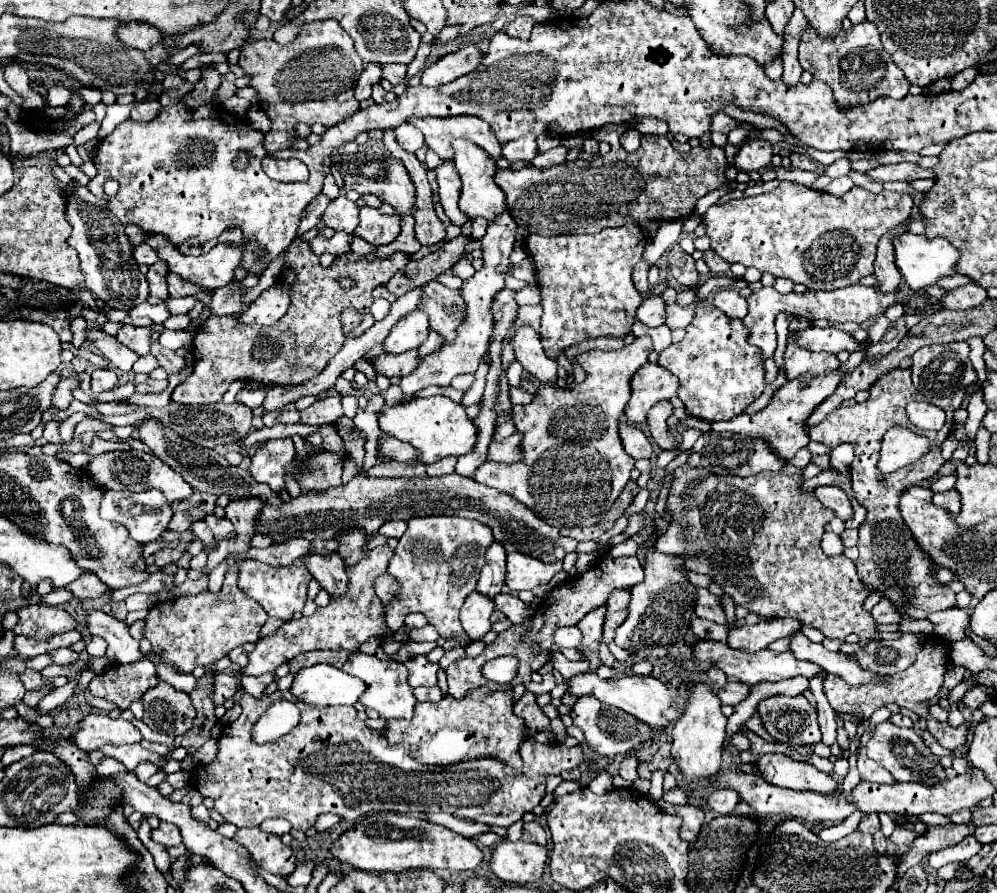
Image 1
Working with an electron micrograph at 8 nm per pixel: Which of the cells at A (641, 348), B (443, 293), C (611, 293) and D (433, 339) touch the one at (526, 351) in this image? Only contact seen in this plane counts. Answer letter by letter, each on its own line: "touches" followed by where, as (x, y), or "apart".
A: touches (548, 382)
B: apart
C: touches (543, 349)
D: apart

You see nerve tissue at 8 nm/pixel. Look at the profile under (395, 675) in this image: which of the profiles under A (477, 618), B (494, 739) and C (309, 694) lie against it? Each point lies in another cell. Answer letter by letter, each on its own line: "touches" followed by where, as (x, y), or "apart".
A: apart
B: touches (404, 719)
C: touches (357, 678)

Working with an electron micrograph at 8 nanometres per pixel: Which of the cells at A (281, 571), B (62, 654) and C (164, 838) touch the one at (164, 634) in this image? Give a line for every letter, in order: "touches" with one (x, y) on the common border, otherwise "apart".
A: touches (246, 596)
B: apart
C: apart

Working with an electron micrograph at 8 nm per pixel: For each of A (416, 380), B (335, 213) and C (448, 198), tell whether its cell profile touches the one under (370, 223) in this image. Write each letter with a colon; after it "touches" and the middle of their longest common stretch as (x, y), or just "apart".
A: apart
B: touches (358, 221)
C: apart

